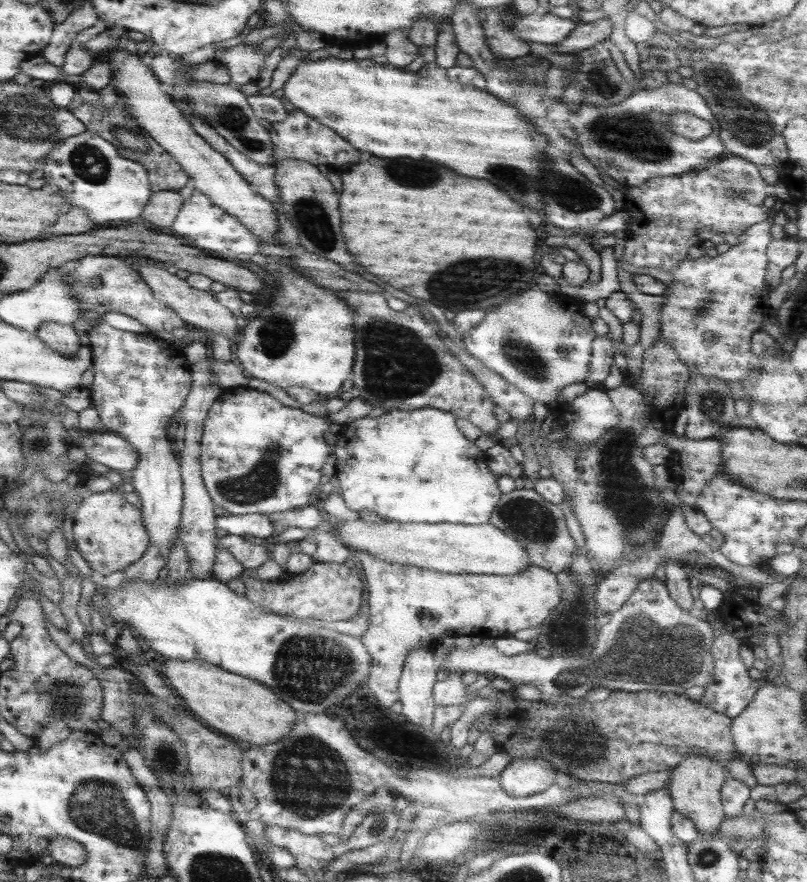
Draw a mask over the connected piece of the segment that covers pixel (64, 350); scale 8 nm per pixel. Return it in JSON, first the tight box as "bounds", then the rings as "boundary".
{"bounds":[37,322,83,356],"boundary":[[[44,322],[37,328],[37,338],[53,352],[59,352],[61,356],[73,356],[77,348],[83,343],[79,342],[81,335],[75,334],[77,329],[69,324],[57,324],[57,322]]]}

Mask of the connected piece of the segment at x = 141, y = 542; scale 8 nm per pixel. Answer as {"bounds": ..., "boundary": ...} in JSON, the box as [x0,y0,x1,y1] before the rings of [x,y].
{"bounds":[71,487,149,581],"boundary":[[[118,487],[109,492],[85,496],[73,514],[71,528],[77,552],[94,575],[107,581],[117,578],[129,564],[137,561],[149,545],[139,509],[125,501]]]}

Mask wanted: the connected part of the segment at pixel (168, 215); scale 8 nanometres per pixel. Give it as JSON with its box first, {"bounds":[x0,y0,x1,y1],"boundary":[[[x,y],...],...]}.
{"bounds":[139,190,183,228],"boundary":[[[159,190],[150,195],[139,217],[153,226],[165,228],[173,222],[183,201],[177,191]]]}

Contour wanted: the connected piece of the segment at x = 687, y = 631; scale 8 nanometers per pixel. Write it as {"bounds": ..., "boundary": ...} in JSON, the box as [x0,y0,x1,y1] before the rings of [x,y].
{"bounds":[442,578,713,701],"boundary":[[[641,578],[639,586],[631,592],[627,600],[609,616],[609,621],[597,628],[597,636],[593,641],[593,650],[585,658],[569,658],[565,656],[541,657],[536,652],[527,652],[515,656],[505,656],[492,644],[473,644],[467,650],[453,649],[446,654],[445,664],[442,666],[447,671],[475,672],[478,674],[490,673],[503,678],[511,684],[533,685],[539,689],[541,700],[545,701],[549,696],[580,698],[593,688],[603,687],[612,691],[639,692],[659,691],[674,693],[679,688],[691,688],[691,686],[705,686],[712,676],[713,659],[710,655],[710,644],[713,640],[713,630],[702,614],[685,612],[681,610],[667,592],[666,586],[657,580]]]}

